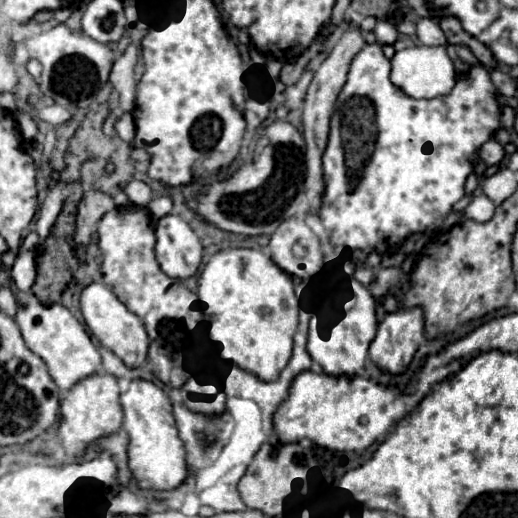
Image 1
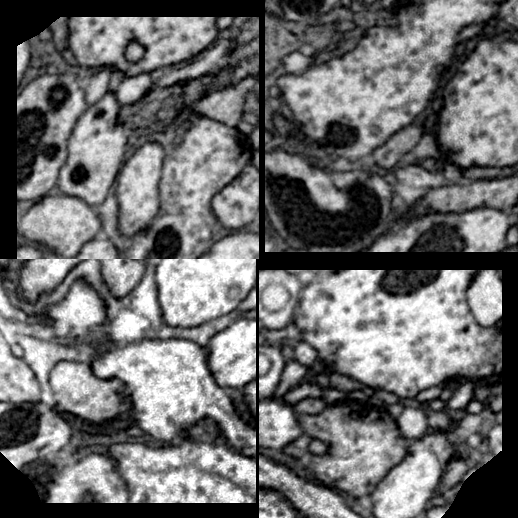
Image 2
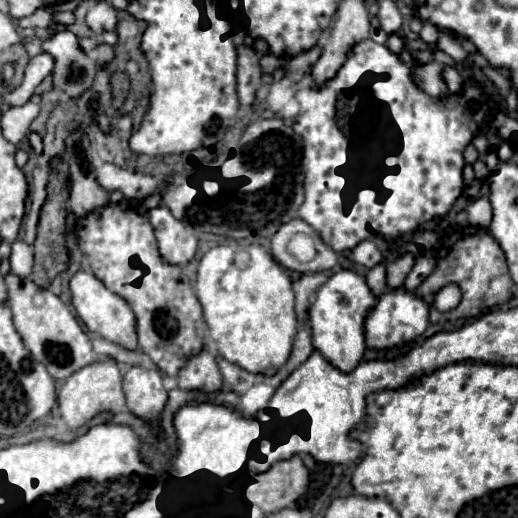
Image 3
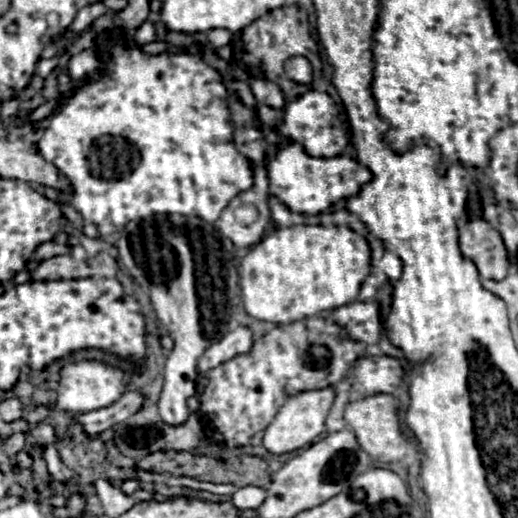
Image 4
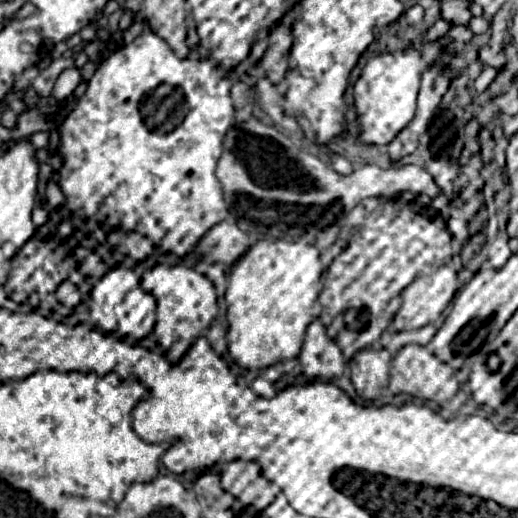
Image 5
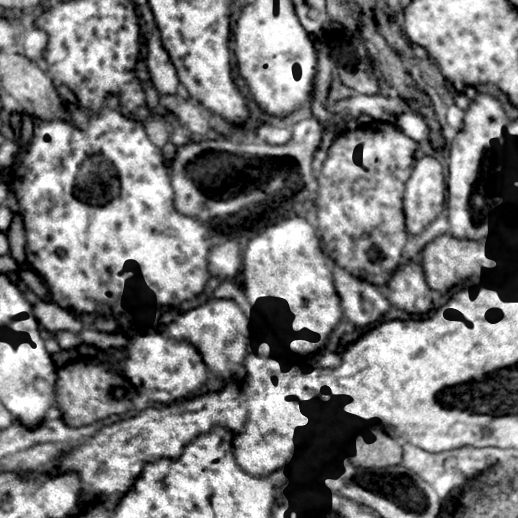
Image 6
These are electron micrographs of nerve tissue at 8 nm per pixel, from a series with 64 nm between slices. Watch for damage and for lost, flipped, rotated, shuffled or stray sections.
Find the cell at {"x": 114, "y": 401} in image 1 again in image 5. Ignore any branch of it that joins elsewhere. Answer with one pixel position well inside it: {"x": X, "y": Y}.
{"x": 417, "y": 371}

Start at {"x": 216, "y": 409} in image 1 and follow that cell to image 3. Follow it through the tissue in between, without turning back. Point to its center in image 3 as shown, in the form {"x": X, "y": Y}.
{"x": 201, "y": 372}

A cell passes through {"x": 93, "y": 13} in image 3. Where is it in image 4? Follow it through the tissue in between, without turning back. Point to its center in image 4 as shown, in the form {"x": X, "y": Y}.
{"x": 11, "y": 410}

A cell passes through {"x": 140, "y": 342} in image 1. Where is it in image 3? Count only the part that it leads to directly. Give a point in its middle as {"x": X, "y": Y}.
{"x": 104, "y": 314}

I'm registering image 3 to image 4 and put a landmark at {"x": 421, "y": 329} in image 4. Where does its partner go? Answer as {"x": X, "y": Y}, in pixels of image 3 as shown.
{"x": 192, "y": 424}

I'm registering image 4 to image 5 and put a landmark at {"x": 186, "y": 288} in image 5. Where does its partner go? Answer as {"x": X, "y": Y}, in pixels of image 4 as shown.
{"x": 289, "y": 187}

